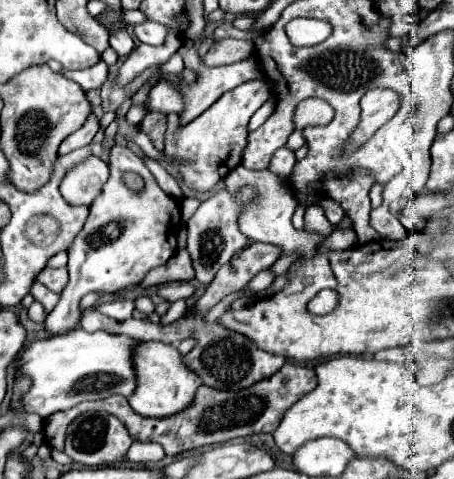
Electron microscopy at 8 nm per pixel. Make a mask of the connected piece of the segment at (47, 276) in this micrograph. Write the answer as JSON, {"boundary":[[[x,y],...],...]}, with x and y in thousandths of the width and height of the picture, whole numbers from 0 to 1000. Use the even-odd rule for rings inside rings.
{"boundary":[[[99,557],[81,578],[86,591],[95,591],[104,603],[134,612],[139,599],[148,595],[148,562],[117,562],[117,557]]]}

